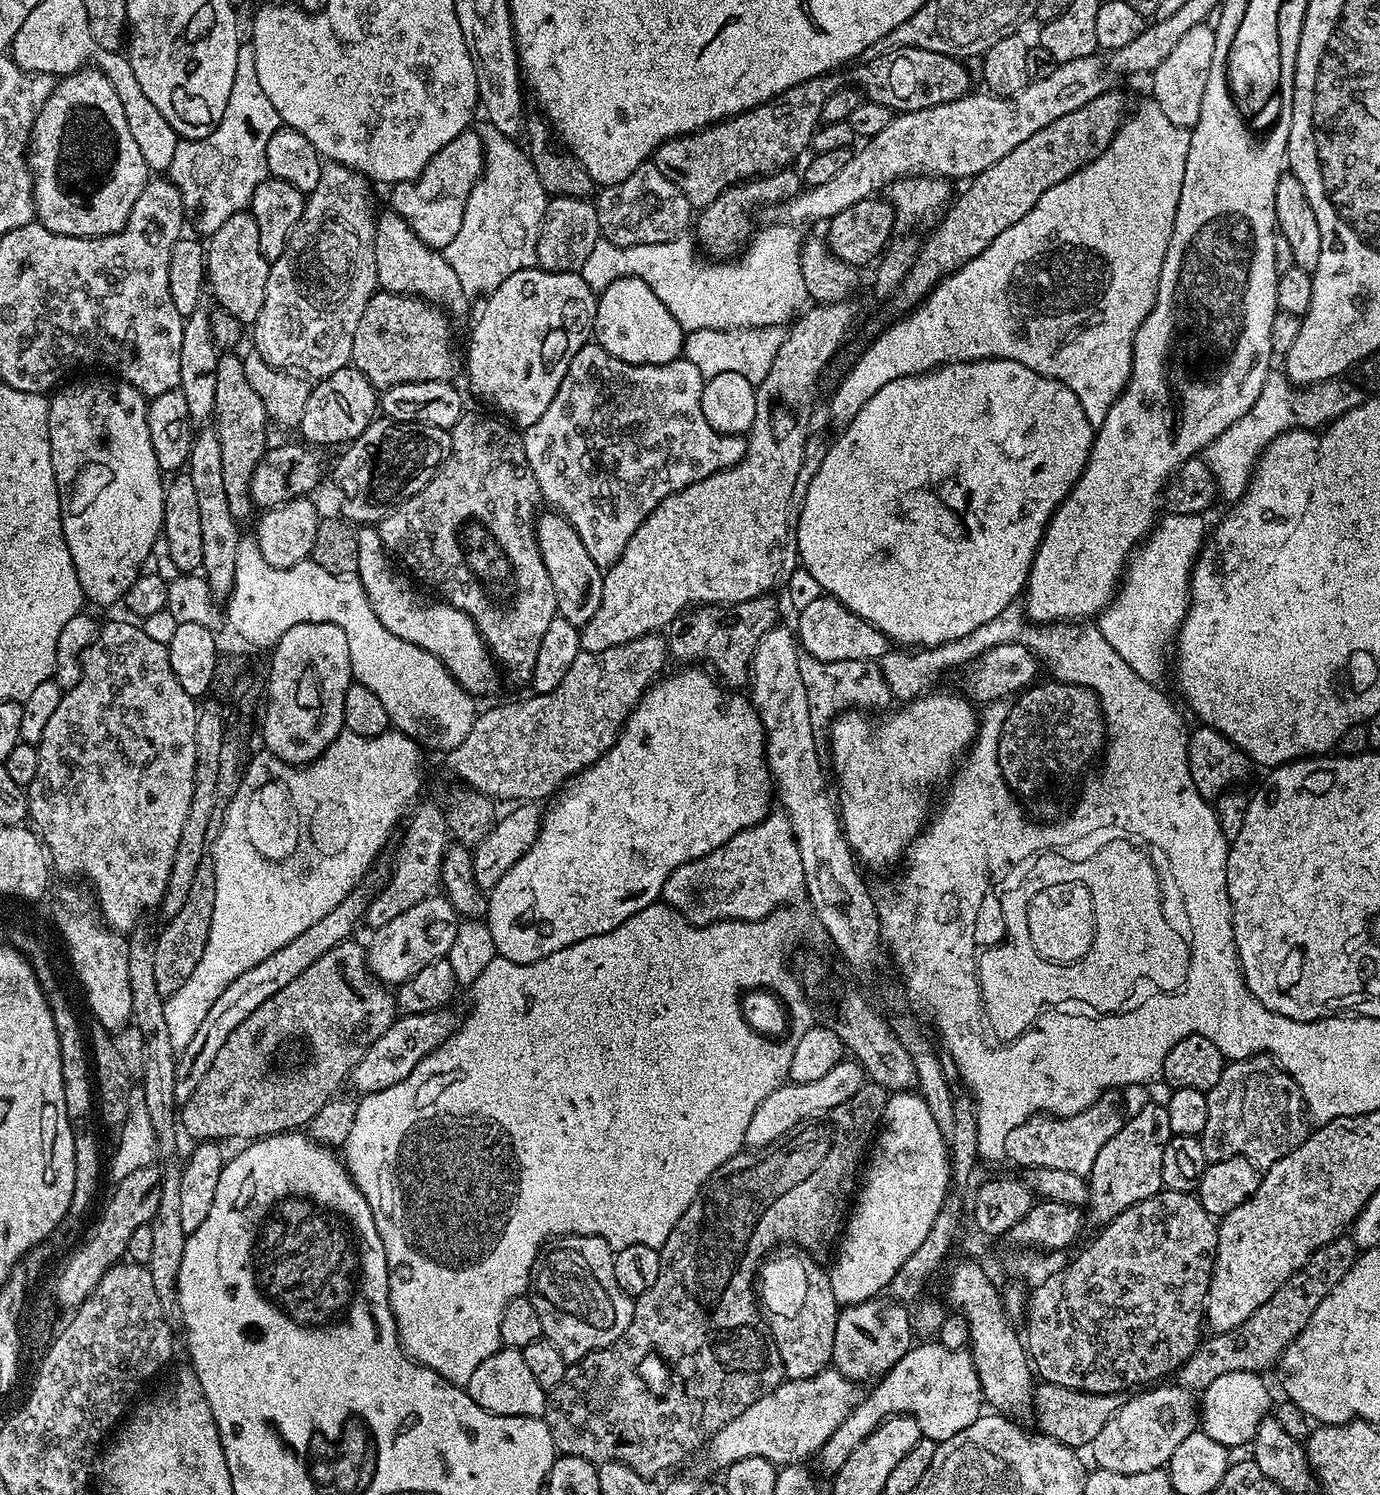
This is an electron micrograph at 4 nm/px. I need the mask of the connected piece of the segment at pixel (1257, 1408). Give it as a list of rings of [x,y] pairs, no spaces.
[[[1234,1371],[1233,1373],[1222,1374],[1219,1378],[1214,1378],[1210,1386],[1204,1389],[1198,1406],[1198,1424],[1200,1430],[1213,1438],[1214,1442],[1234,1450],[1236,1446],[1244,1447],[1251,1443],[1256,1436],[1257,1427],[1269,1415],[1274,1404],[1274,1399],[1263,1381],[1264,1378],[1259,1373],[1250,1371]]]

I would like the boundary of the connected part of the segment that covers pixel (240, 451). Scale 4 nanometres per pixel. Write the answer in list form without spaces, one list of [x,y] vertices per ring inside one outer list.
[[[236,354],[221,355],[218,362],[218,378],[214,389],[212,415],[214,417],[214,427],[218,434],[218,443],[222,449],[222,482],[226,486],[226,502],[230,502],[230,514],[234,514],[234,518],[238,522],[245,522],[244,520],[248,519],[251,521],[254,505],[251,498],[248,497],[250,494],[250,478],[254,478],[254,466],[258,466],[258,462],[270,447],[270,441],[268,441],[270,421],[266,414],[266,406],[262,406],[262,398],[258,398],[258,394],[254,394],[254,388],[250,386],[250,382],[246,379],[244,362],[239,355],[237,357]]]

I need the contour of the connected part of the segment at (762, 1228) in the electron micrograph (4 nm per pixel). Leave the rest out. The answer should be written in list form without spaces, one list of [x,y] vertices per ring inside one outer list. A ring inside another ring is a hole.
[[[865,1082],[858,1090],[858,1094],[854,1094],[854,1098],[846,1098],[846,1102],[841,1102],[839,1106],[834,1106],[829,1112],[825,1112],[823,1116],[805,1120],[804,1123],[794,1126],[794,1130],[782,1134],[782,1138],[778,1138],[773,1144],[767,1144],[765,1148],[742,1150],[734,1158],[722,1162],[722,1166],[718,1166],[718,1170],[714,1170],[714,1174],[709,1178],[707,1184],[702,1186],[702,1190],[694,1198],[694,1202],[690,1202],[686,1214],[682,1214],[682,1218],[678,1218],[678,1226],[674,1226],[674,1230],[670,1230],[670,1238],[666,1238],[666,1242],[659,1249],[658,1279],[654,1282],[654,1286],[650,1286],[650,1290],[646,1290],[646,1294],[635,1297],[632,1305],[630,1326],[626,1326],[626,1330],[622,1330],[622,1334],[610,1346],[594,1350],[580,1360],[569,1363],[562,1382],[558,1382],[558,1386],[554,1386],[548,1392],[548,1405],[542,1419],[548,1425],[550,1438],[554,1442],[557,1453],[565,1456],[586,1458],[591,1464],[597,1466],[617,1460],[626,1466],[630,1466],[638,1474],[656,1478],[659,1477],[659,1472],[664,1472],[667,1468],[674,1467],[675,1464],[680,1463],[686,1456],[690,1455],[695,1444],[701,1443],[700,1445],[703,1445],[711,1439],[715,1432],[722,1430],[726,1426],[726,1422],[738,1418],[738,1414],[742,1414],[742,1410],[747,1410],[749,1406],[754,1406],[754,1402],[758,1402],[758,1398],[770,1394],[779,1384],[784,1383],[786,1379],[784,1363],[778,1354],[776,1345],[772,1343],[766,1331],[766,1325],[762,1319],[758,1303],[756,1287],[760,1266],[764,1263],[769,1253],[776,1250],[771,1250],[771,1248],[778,1247],[780,1243],[788,1244],[793,1240],[800,1247],[797,1249],[808,1254],[824,1252],[828,1247],[831,1249],[837,1243],[842,1232],[842,1225],[846,1220],[846,1213],[850,1208],[850,1201],[858,1188],[858,1177],[862,1172],[862,1161],[865,1159],[866,1153],[869,1151],[870,1145],[873,1143],[883,1121],[889,1095],[890,1093],[882,1086]],[[653,1353],[667,1363],[669,1369],[674,1373],[675,1379],[676,1376],[680,1379],[680,1384],[684,1387],[684,1393],[680,1396],[680,1404],[682,1407],[689,1408],[692,1411],[692,1420],[684,1420],[681,1424],[672,1424],[665,1432],[660,1432],[659,1428],[660,1419],[663,1418],[664,1412],[656,1405],[657,1397],[646,1391],[639,1374],[641,1362],[653,1355]]]

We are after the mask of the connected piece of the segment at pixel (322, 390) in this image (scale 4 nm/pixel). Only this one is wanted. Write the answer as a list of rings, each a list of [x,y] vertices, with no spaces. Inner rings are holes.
[[[349,366],[342,370],[334,370],[334,374],[325,376],[323,380],[315,381],[311,385],[298,432],[299,435],[304,435],[303,439],[312,446],[347,446],[358,439],[366,430],[366,426],[370,426],[377,416],[377,389],[373,388],[372,383],[355,366]]]

